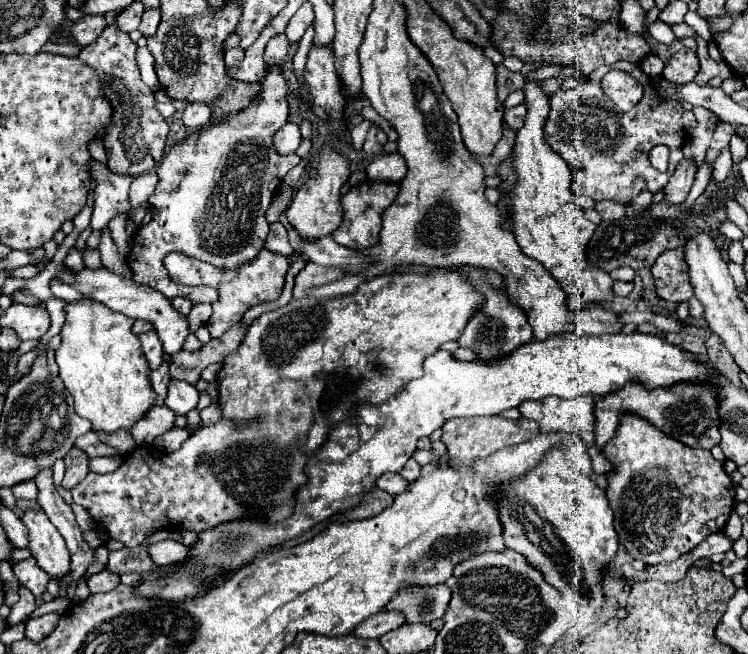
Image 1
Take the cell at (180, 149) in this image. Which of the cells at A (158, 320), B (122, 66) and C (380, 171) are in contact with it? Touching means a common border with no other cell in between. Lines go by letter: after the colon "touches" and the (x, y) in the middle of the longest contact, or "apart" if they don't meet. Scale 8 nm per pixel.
A: touches (145, 285)
B: touches (159, 162)
C: apart

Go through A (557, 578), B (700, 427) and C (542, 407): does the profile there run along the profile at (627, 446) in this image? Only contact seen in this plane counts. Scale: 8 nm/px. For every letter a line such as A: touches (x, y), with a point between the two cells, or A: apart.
A: touches (612, 514)
B: touches (657, 429)
C: touches (609, 461)

